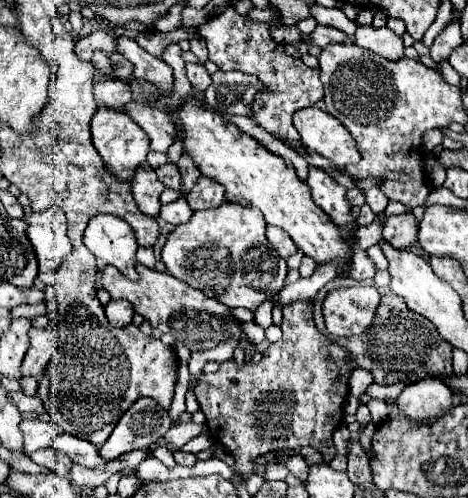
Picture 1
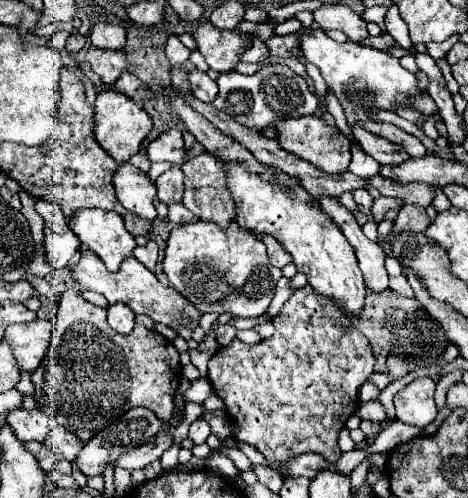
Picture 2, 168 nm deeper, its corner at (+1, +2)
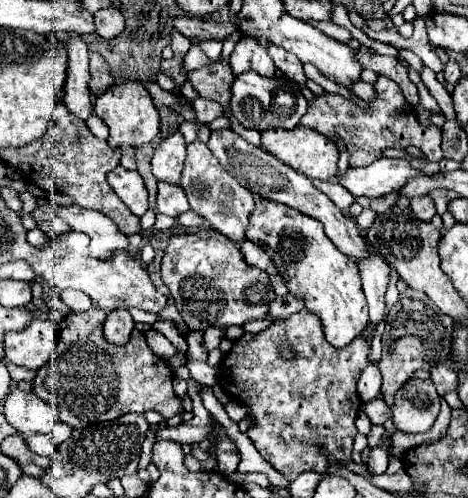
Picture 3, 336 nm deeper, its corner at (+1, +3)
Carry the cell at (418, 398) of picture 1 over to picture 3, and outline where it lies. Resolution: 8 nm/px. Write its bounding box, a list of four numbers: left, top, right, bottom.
[394,379,440,433]

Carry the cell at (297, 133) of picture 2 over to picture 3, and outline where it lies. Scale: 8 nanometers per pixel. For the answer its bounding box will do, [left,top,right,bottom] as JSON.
[262,127,338,179]

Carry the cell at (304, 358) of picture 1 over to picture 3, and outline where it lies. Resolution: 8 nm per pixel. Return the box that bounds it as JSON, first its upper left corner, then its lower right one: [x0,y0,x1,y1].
[218,309,370,481]

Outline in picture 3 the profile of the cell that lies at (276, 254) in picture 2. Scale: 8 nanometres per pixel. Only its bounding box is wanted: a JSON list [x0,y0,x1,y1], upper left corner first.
[242,239,276,275]

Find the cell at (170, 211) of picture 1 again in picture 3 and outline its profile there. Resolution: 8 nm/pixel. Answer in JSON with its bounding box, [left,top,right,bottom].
[178,211,204,229]

